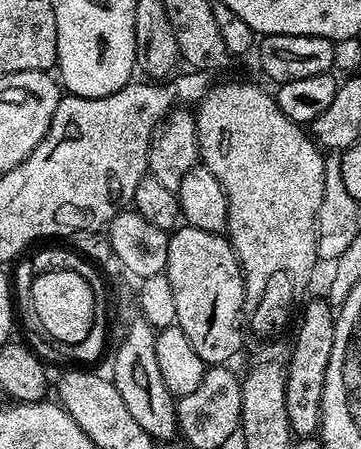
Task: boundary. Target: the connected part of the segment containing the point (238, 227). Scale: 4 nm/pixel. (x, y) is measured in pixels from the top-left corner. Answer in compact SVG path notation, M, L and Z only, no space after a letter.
M229 81L226 85L217 85L214 84L212 88L210 88L209 92L205 94L205 98L201 100L201 102L196 106L195 116L197 118L197 142L199 143L199 151L201 152L201 156L199 158L200 164L205 165L207 167L207 171L211 171L211 175L215 175L215 179L219 179L219 183L221 184L221 190L225 192L227 195L227 211L229 212L229 224L227 226L227 240L230 245L233 246L233 250L235 251L235 255L239 259L239 263L241 264L241 270L243 271L243 275L245 276L245 312L244 316L247 318L247 329L254 333L257 337L277 337L281 332L284 331L285 328L289 325L289 320L293 317L293 308L297 305L297 296L300 295L301 292L304 291L305 288L309 285L309 276L313 273L313 268L316 265L319 265L319 258L317 256L317 212L319 211L319 203L323 203L323 167L325 166L325 158L326 154L323 152L320 145L317 144L316 141L313 140L312 136L302 126L297 125L291 119L287 119L287 115L283 115L283 111L279 111L279 107L277 106L276 96L272 92L269 93L265 89L260 89L257 85L252 85L249 81Z

